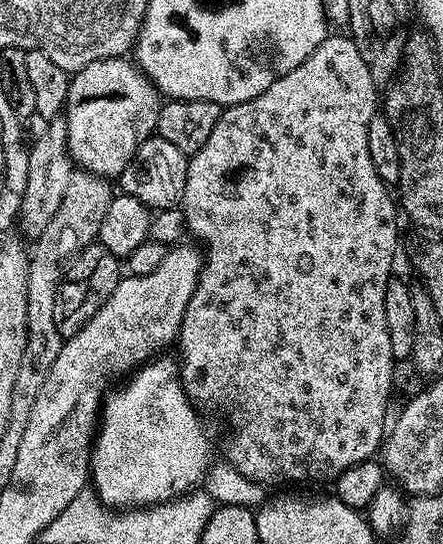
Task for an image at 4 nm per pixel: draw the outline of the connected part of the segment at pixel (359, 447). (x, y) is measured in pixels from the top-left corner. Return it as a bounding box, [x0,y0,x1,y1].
[177,34,401,486]

